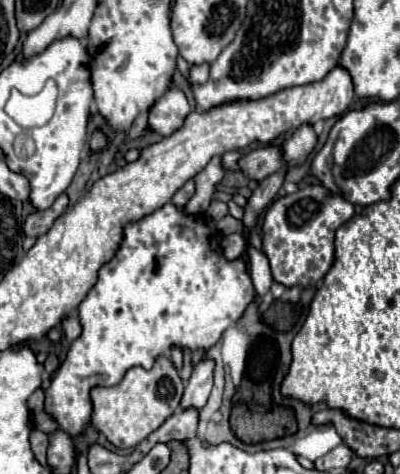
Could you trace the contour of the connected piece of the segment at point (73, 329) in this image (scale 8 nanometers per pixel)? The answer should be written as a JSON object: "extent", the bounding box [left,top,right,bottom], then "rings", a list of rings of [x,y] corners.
{"extent":[60,315,80,341],"rings":[[[76,315],[64,317],[62,323],[60,323],[60,327],[62,327],[62,333],[64,333],[64,337],[68,341],[74,341],[80,335],[80,323],[78,323],[78,317]]]}

